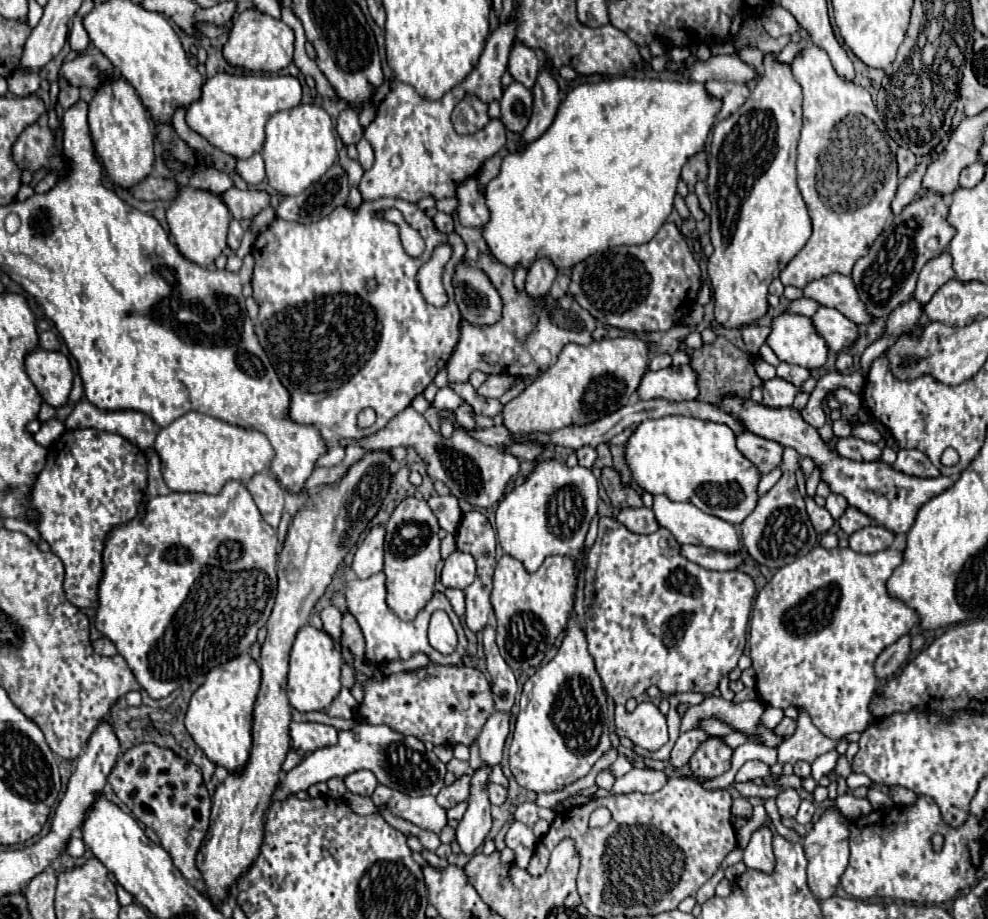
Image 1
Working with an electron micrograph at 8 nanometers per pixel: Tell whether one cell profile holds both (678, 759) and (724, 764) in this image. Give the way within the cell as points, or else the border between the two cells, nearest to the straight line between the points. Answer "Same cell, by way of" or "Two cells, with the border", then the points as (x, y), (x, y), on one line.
Two cells, with the border (686, 768), (691, 756), (695, 753), (696, 747), (699, 747), (699, 744), (704, 742), (704, 739), (710, 737)

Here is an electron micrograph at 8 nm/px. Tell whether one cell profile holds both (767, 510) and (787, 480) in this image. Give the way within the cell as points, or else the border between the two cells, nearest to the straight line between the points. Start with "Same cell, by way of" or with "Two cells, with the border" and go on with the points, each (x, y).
Same cell, by way of (769, 502)

